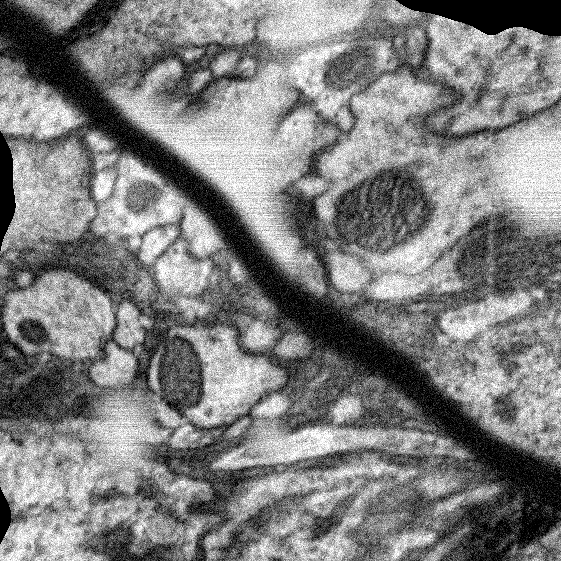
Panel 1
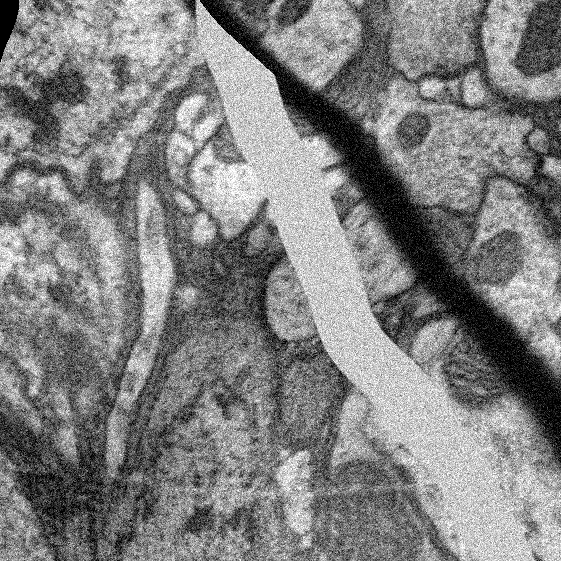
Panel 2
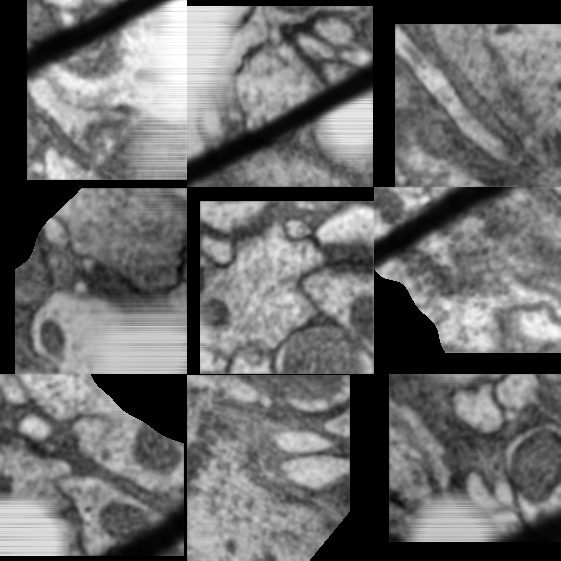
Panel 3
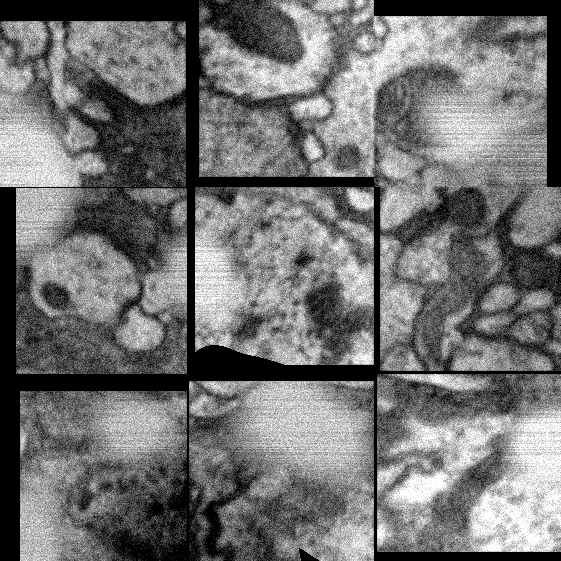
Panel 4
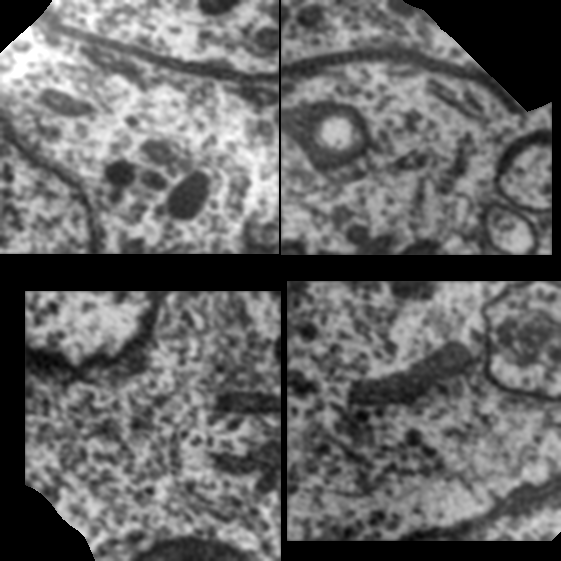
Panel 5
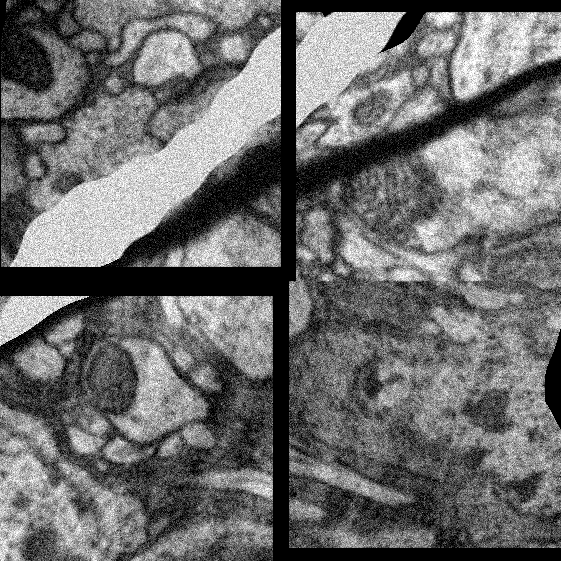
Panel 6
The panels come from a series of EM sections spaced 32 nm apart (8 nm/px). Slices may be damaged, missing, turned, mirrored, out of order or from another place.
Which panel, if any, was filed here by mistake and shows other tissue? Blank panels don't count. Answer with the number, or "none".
5

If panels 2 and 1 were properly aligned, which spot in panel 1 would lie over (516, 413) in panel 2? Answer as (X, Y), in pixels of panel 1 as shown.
(445, 175)

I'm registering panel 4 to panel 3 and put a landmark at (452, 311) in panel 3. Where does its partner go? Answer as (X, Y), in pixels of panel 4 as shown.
(340, 543)

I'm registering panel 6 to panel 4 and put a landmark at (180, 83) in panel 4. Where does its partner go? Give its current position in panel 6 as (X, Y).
(300, 323)

